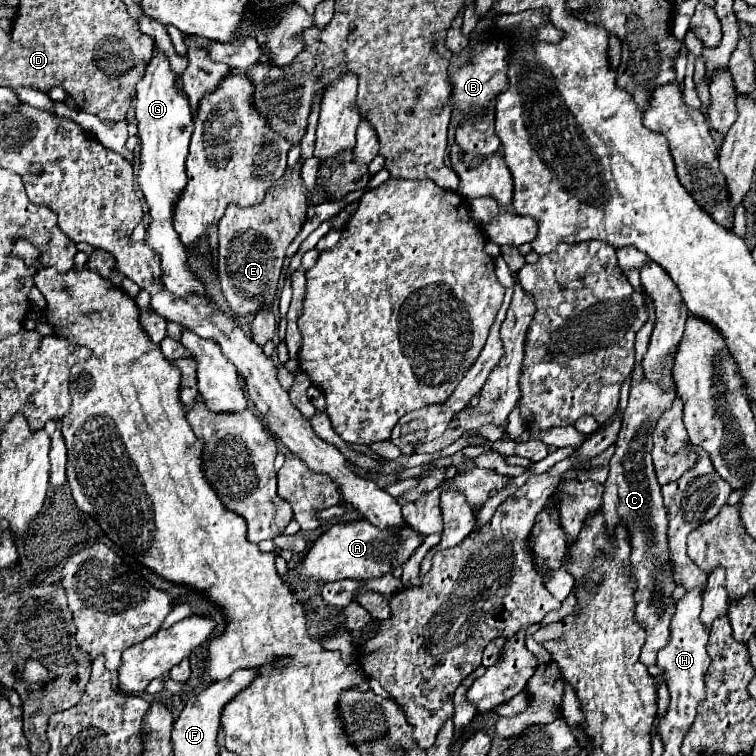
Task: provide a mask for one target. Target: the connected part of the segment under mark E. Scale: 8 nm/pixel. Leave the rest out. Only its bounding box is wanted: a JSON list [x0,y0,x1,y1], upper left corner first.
[218,167,306,315]

